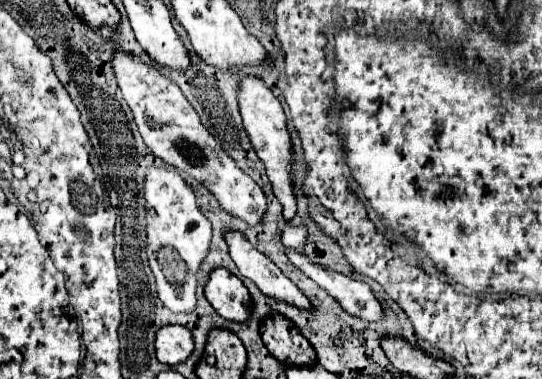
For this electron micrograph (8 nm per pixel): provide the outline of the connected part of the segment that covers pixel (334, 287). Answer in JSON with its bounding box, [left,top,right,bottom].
[284,248,382,322]

